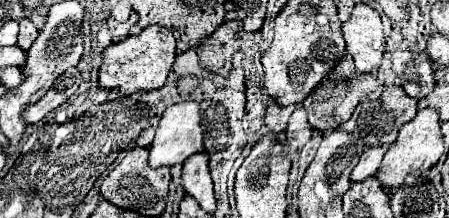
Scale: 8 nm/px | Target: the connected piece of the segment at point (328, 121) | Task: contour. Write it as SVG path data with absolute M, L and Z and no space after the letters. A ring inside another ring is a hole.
M344 54L342 60L332 68L332 72L328 72L322 82L314 88L312 94L308 94L302 102L302 106L308 112L308 122L312 124L312 128L328 132L328 130L336 130L340 128L340 124L344 124L346 120L350 120L354 108L358 106L360 98L374 92L378 86L378 80L374 74L360 74L354 68L354 60L350 54Z

